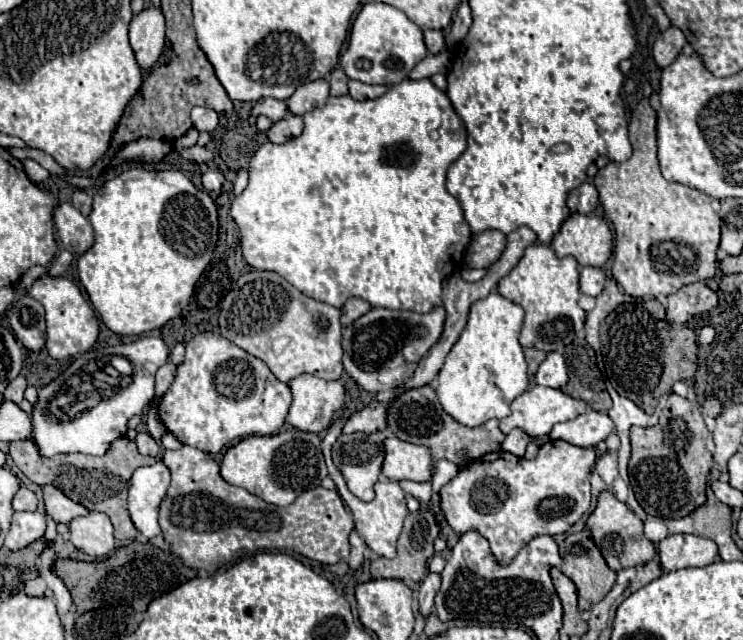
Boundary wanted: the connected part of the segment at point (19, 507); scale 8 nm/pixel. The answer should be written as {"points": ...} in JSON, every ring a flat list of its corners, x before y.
{"points":[[21,487,17,495,13,497,13,509,15,511,35,511,37,509,37,497,27,487]]}

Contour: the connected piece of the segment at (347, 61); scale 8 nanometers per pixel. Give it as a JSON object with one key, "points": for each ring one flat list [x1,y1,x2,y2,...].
{"points":[[367,3,361,7,357,13,353,27,351,27,351,37,349,37,349,47,341,55,341,69,349,79,357,79,363,83,383,83,383,85,397,85,403,81,409,71,427,55,427,47,423,41,421,29,405,17,399,9,387,5,387,3]]}

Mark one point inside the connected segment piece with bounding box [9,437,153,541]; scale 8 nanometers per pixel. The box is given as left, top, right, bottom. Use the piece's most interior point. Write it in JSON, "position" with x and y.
{"position":[100,483]}

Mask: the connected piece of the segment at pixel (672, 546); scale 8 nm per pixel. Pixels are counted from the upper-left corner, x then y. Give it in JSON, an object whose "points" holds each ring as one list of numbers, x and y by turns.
{"points":[[669,535,657,545,665,573,685,567,707,567,717,559,717,545,697,535]]}

